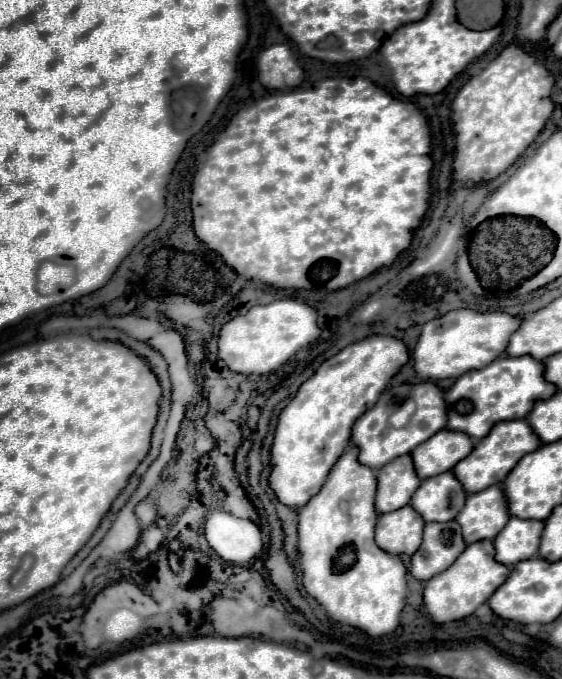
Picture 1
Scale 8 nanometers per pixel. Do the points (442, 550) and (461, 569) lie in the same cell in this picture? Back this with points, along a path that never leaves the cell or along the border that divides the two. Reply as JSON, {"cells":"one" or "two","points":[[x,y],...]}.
{"cells":"two","points":[[431,578],[438,575],[441,571],[445,571],[447,567],[450,567],[455,562],[455,559],[458,559],[459,555],[468,547],[468,544]]}

